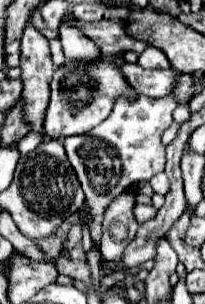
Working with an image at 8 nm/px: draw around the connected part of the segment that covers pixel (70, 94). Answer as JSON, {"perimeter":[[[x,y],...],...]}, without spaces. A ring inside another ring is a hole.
{"perimeter":[[[103,57],[97,61],[97,65],[79,65],[79,61],[69,61],[59,67],[51,81],[51,97],[43,121],[45,137],[65,139],[69,135],[83,135],[107,119],[119,93],[135,97],[137,93],[131,91],[131,85],[127,85],[127,81],[123,81],[123,75],[119,73],[121,63],[123,59],[107,61]]]}

